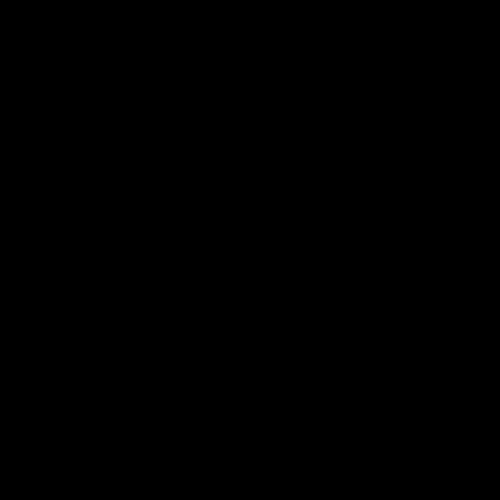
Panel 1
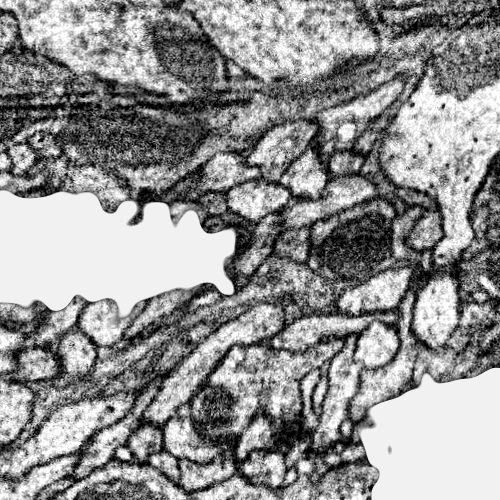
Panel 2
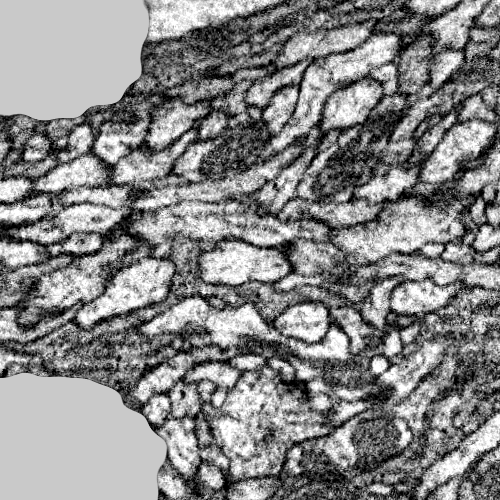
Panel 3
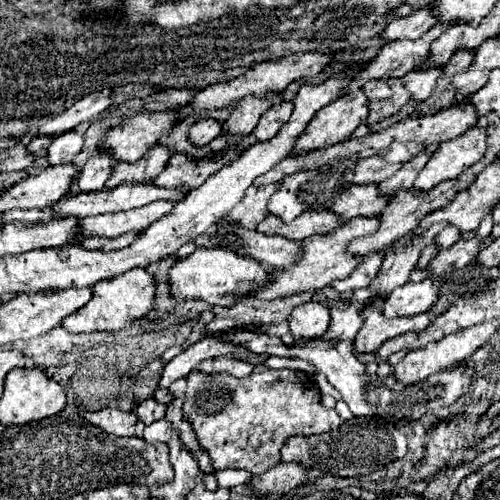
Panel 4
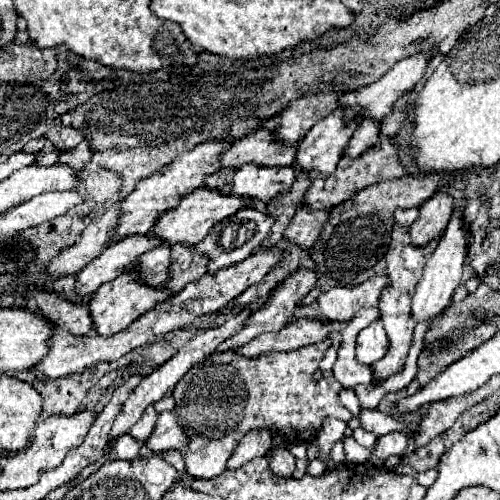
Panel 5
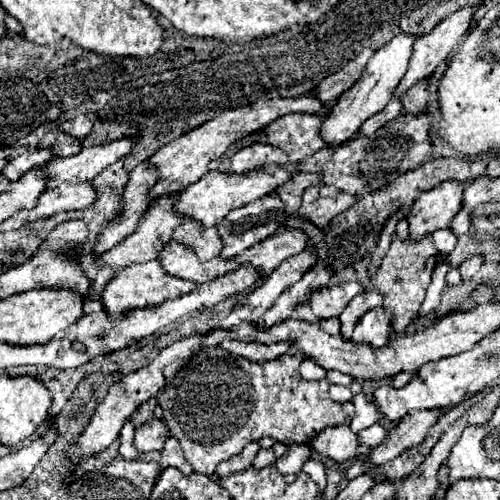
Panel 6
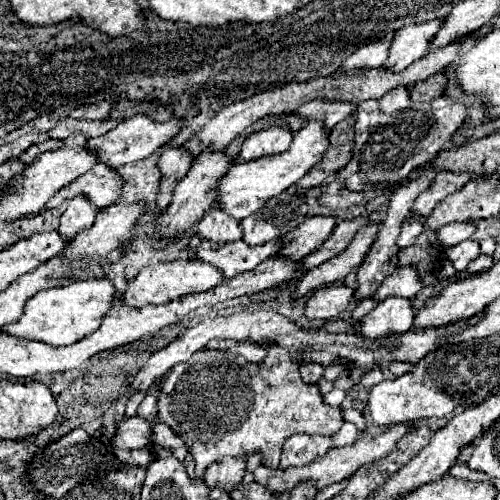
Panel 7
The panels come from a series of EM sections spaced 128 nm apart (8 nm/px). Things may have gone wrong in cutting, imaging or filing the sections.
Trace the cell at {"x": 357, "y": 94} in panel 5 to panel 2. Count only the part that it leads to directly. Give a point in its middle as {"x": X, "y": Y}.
{"x": 339, "y": 127}

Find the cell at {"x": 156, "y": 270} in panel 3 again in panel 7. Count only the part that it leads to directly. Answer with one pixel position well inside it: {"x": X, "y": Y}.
{"x": 61, "y": 317}

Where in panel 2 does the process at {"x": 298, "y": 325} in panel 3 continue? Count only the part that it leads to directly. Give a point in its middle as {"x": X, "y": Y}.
{"x": 384, "y": 292}

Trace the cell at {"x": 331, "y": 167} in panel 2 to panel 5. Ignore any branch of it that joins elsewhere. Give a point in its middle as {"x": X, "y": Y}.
{"x": 367, "y": 136}

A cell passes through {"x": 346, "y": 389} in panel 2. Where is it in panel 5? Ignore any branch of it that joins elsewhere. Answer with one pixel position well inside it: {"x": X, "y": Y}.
{"x": 348, "y": 370}

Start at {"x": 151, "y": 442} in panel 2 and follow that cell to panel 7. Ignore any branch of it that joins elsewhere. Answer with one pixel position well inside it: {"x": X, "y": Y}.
{"x": 148, "y": 410}

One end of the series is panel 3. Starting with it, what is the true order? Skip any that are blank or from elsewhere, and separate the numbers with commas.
3, 4, 7, 6, 5, 2

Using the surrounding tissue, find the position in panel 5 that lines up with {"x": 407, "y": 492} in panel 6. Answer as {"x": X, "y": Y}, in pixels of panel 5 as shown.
{"x": 406, "y": 494}

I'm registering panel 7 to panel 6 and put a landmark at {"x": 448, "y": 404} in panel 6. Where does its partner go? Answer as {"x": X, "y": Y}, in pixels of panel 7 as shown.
{"x": 449, "y": 405}

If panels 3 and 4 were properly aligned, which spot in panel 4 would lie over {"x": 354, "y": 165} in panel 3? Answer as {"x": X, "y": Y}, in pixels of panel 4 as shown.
{"x": 352, "y": 164}

